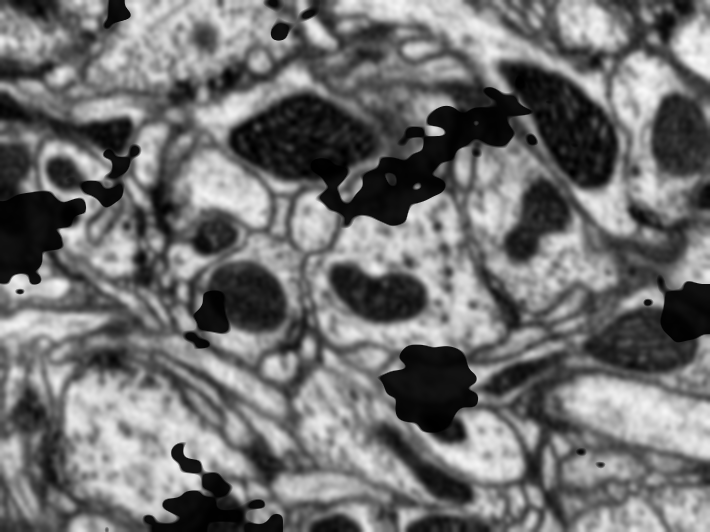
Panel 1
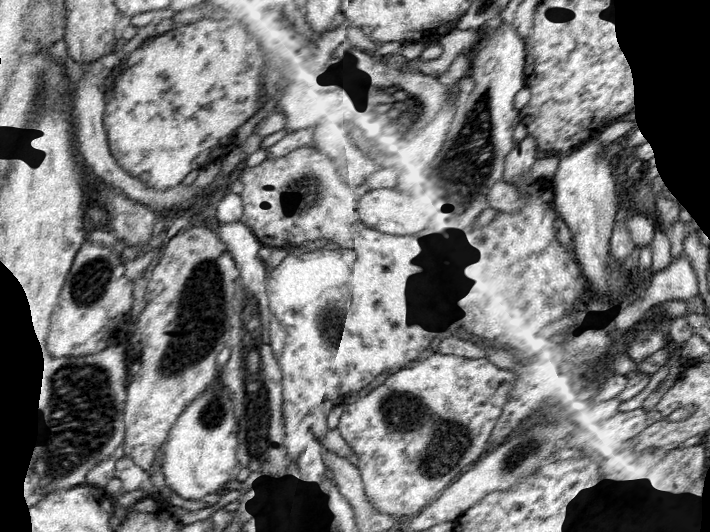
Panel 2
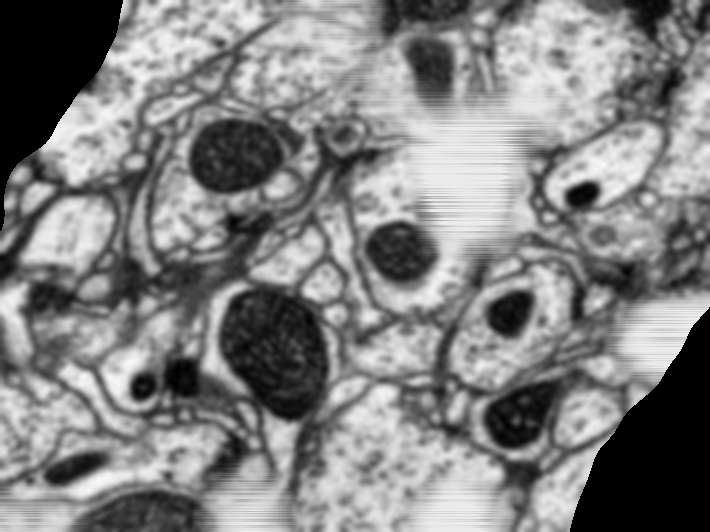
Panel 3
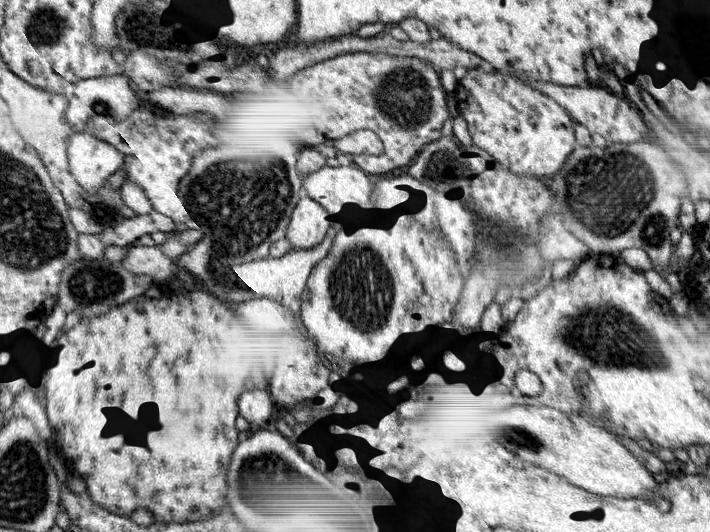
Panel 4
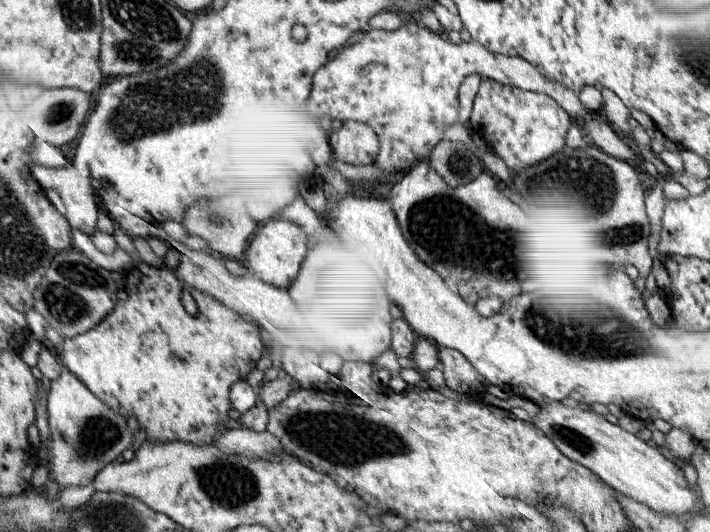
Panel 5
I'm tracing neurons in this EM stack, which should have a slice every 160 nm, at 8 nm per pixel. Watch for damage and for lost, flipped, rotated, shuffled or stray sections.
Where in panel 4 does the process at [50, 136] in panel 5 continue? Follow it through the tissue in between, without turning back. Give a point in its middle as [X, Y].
[105, 100]

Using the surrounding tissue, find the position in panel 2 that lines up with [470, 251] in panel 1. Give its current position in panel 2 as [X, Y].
[404, 360]

